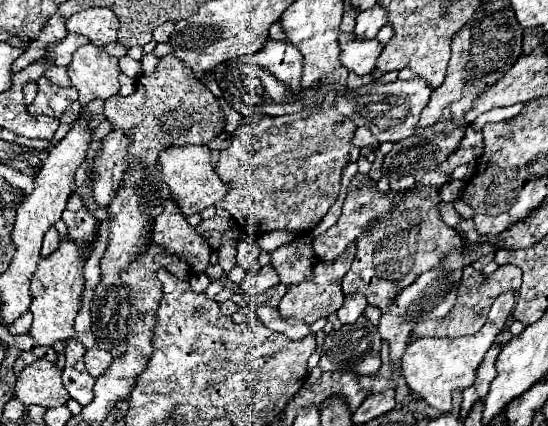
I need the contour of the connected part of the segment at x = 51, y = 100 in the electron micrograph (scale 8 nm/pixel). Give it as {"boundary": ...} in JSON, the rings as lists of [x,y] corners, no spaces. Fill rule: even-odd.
{"boundary":[[[42,76],[38,80],[38,96],[27,106],[27,110],[32,116],[44,114],[58,119],[74,100],[78,100],[78,94],[74,88],[54,86]]]}

